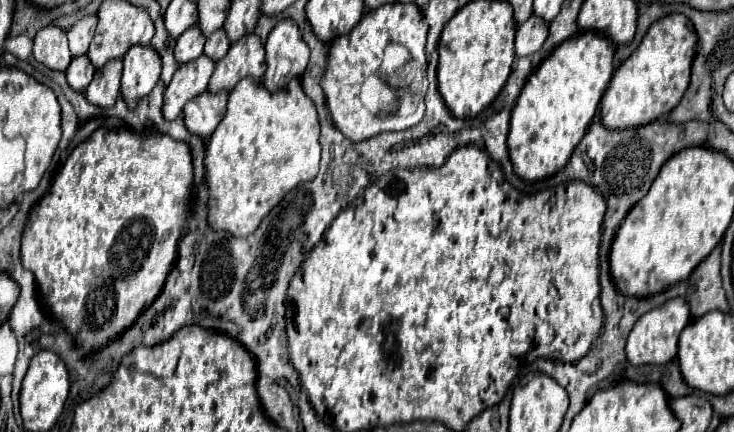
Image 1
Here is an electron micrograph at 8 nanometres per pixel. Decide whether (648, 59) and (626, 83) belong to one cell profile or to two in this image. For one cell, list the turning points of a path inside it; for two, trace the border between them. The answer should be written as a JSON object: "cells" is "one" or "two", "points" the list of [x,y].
{"cells":"one","points":[[635,69],[631,81]]}

